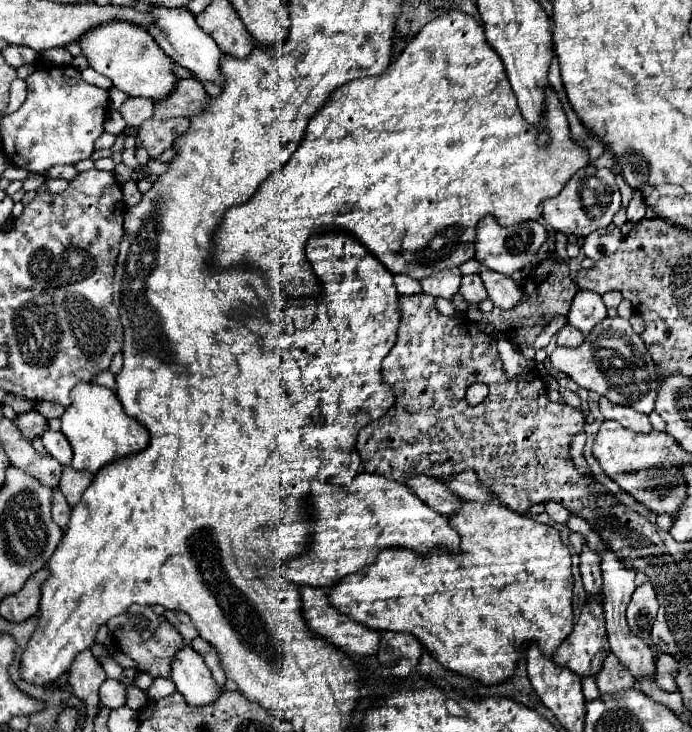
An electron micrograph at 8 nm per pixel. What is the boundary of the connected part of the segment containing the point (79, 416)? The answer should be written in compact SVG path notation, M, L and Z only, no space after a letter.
M78 383L72 389L72 405L66 407L60 421L62 433L66 435L74 451L74 469L86 469L90 473L96 473L100 467L128 453L138 453L148 445L146 427L142 427L138 419L130 417L124 411L112 389L102 387L98 383Z

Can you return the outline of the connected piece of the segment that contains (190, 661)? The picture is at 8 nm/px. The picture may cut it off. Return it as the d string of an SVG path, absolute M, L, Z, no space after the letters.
M188 643L174 655L170 679L176 683L176 689L184 695L184 699L190 705L198 707L212 703L220 691L202 655L194 651Z

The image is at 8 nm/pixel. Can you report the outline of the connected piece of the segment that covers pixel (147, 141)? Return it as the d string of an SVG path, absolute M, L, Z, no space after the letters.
M172 117L164 121L148 119L140 125L138 135L142 139L142 145L148 149L150 157L156 159L162 151L172 147L174 135L182 135L188 129L188 119L186 117Z

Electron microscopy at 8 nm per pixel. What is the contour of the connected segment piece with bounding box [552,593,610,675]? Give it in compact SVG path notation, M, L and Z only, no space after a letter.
M592 595L584 607L582 613L572 629L572 633L562 641L562 645L554 651L552 661L568 667L570 671L574 671L576 675L596 675L598 667L602 667L602 659L606 659L606 655L610 653L610 645L608 645L608 635L606 635L606 619L604 619L604 607L602 607L604 595Z

